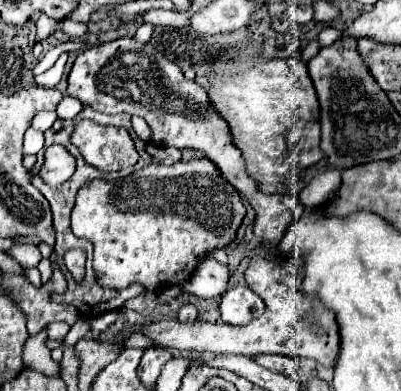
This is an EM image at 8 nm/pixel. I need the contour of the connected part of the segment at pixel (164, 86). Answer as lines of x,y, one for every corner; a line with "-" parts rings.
121,38
81,52
75,58
67,78
67,94
77,98
83,106
91,106
93,110
109,116
119,112
143,116
147,124
151,124
151,134
155,136
157,146
195,148
207,154
219,172
225,174
225,178
239,190
243,198
251,202
253,210
257,212
253,234
259,238
261,246
275,246
281,240
287,224
301,214
303,206
299,200
287,194
267,196
257,190
255,182
245,172
241,152
231,144
227,122
215,112
205,88
185,80
179,66
159,54
151,44
141,44
133,38

